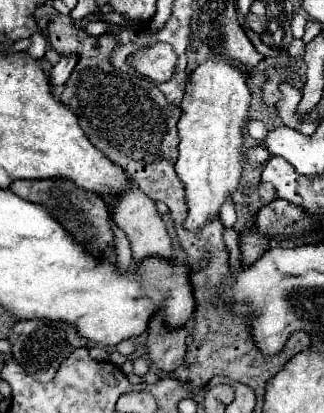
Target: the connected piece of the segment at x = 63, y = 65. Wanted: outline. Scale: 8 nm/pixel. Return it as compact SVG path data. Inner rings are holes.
M72 54L72 56L62 56L60 62L52 68L52 84L54 84L54 86L56 86L56 84L64 84L64 82L68 80L72 68L76 66L76 62L78 62L78 56L76 56L76 54Z

